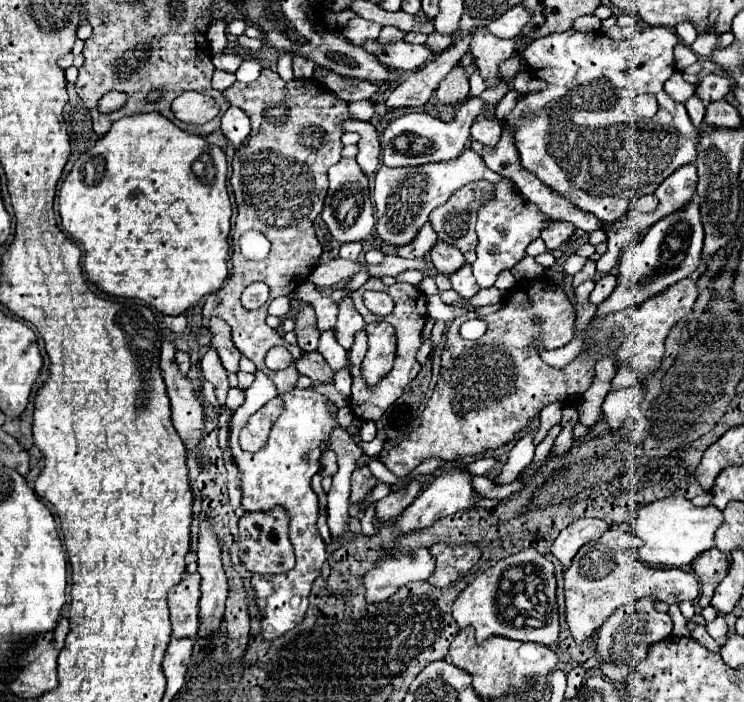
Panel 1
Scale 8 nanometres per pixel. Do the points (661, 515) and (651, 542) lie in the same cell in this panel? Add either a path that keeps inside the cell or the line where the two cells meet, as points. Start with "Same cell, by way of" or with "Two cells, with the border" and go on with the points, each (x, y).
Same cell, by way of (664, 529)

